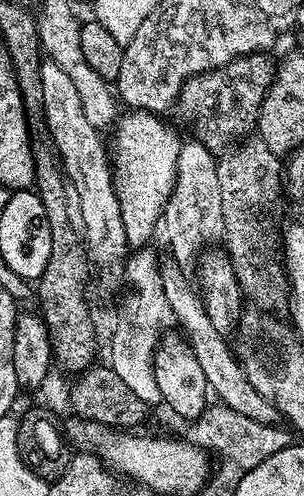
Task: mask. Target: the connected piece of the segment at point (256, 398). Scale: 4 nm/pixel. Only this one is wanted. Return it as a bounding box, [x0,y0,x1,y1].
[160,262,280,424]

